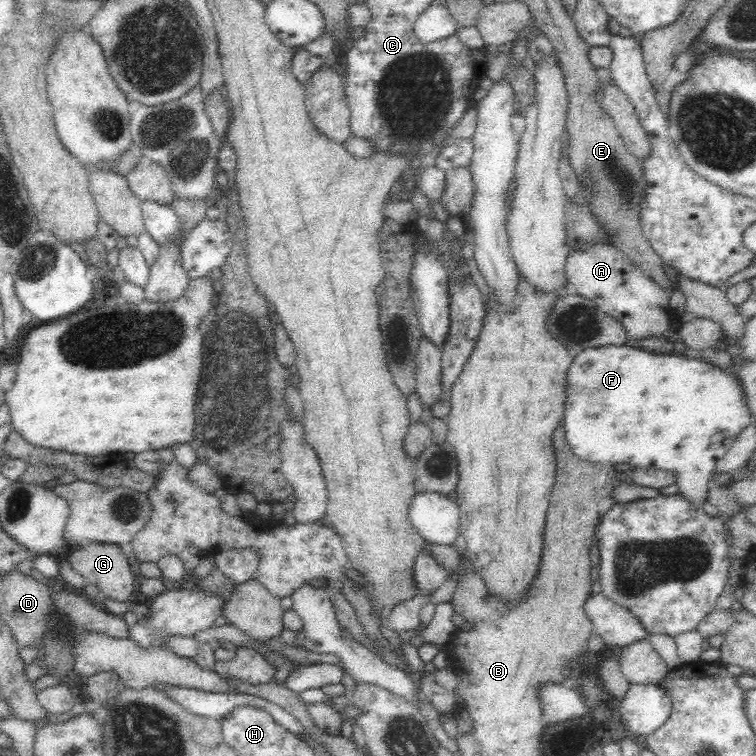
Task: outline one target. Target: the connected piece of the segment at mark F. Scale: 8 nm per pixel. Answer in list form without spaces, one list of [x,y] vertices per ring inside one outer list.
[[[604,345],[582,349],[573,358],[566,373],[566,391],[564,391],[564,410],[562,411],[562,426],[567,446],[572,454],[584,462],[592,464],[627,464],[630,468],[658,468],[670,471],[676,477],[676,484],[680,495],[688,501],[702,505],[706,500],[707,482],[710,473],[715,469],[715,464],[724,456],[724,453],[736,442],[738,434],[751,424],[751,418],[743,401],[742,389],[735,379],[733,368],[720,370],[710,363],[687,358],[684,354],[675,351],[673,354],[654,354],[644,352],[642,349],[630,348],[626,345]]]

